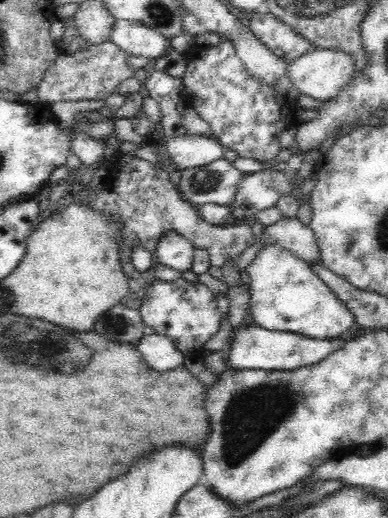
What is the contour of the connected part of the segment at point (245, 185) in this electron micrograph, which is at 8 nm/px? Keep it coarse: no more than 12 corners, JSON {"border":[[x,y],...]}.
{"border":[[286,171],[243,173],[230,216],[243,219],[291,194]]}

